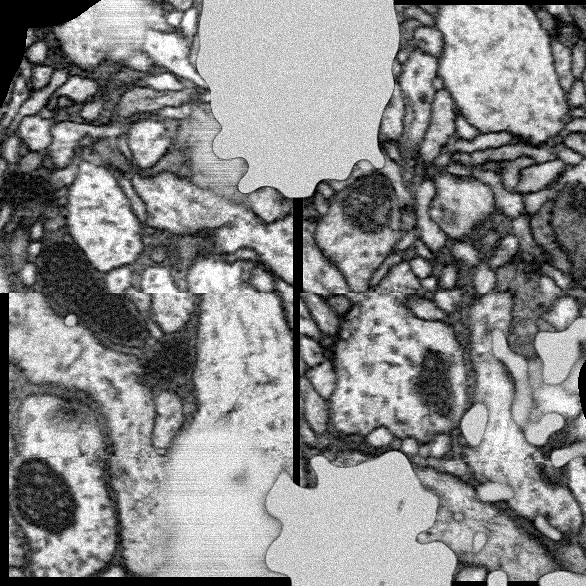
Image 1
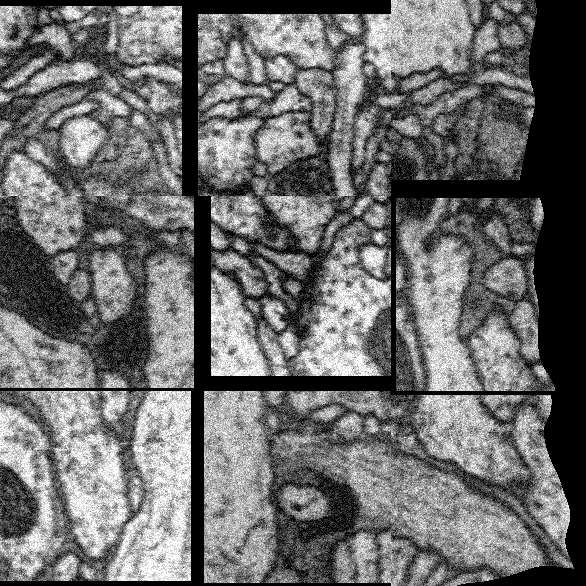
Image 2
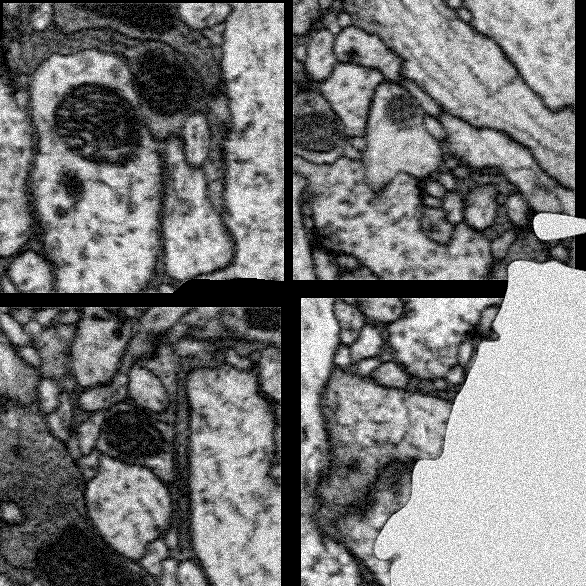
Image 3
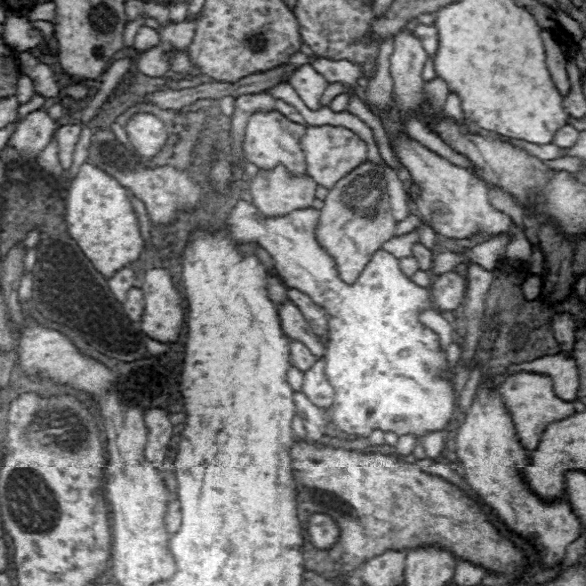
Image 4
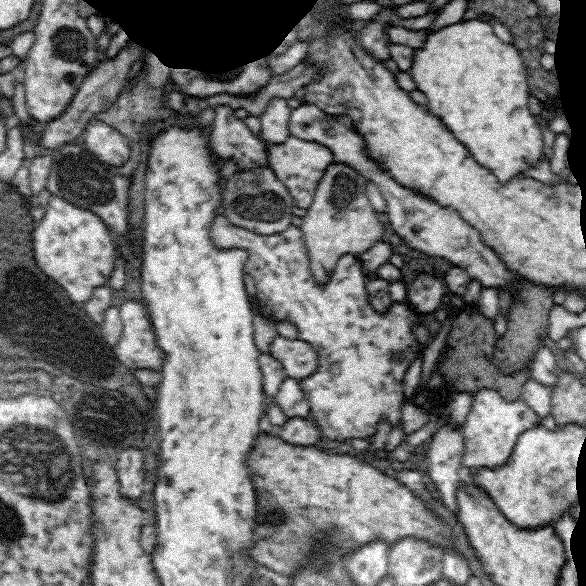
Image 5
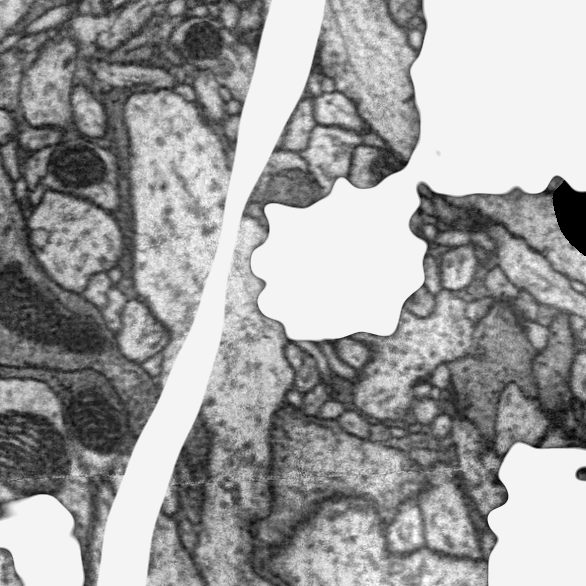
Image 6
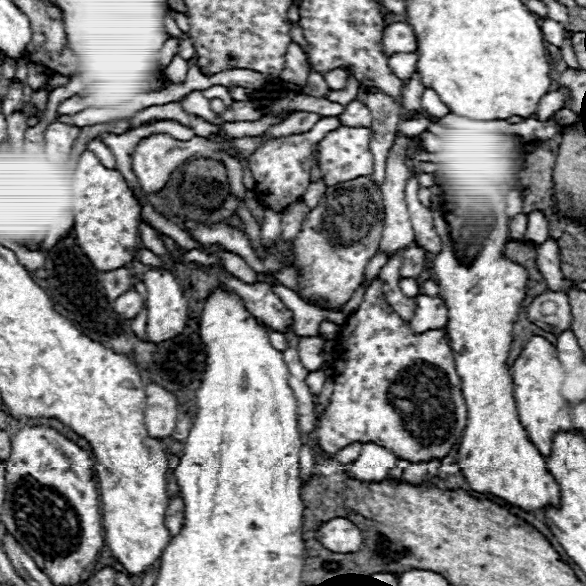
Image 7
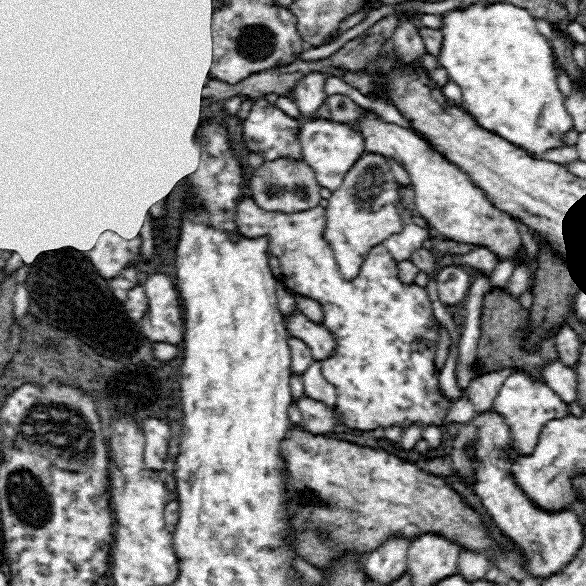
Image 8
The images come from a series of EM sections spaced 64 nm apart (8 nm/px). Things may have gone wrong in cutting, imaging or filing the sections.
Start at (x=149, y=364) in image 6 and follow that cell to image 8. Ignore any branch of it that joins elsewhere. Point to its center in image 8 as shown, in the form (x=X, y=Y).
(x=164, y=352)

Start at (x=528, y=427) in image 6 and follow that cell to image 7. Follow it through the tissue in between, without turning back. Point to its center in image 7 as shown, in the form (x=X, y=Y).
(x=538, y=376)

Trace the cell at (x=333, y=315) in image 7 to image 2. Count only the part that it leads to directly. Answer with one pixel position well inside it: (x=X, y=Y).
(x=274, y=277)

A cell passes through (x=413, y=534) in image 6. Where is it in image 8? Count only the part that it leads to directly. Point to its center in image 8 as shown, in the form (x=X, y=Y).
(x=386, y=566)

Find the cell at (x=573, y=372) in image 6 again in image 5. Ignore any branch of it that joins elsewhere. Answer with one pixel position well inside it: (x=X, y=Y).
(x=544, y=367)

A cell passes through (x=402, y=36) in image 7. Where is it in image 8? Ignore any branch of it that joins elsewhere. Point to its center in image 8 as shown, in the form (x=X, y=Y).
(x=433, y=38)

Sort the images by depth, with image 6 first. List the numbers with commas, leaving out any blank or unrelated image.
6, 3, 5, 8, 4, 1, 2, 7

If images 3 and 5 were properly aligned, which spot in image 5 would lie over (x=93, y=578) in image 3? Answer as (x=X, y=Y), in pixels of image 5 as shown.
(x=37, y=321)

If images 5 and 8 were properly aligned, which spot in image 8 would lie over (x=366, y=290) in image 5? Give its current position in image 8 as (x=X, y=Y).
(x=394, y=274)

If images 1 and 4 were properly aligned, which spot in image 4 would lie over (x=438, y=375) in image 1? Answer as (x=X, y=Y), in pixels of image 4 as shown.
(x=432, y=380)

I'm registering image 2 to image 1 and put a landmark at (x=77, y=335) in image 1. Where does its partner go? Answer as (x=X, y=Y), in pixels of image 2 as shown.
(x=19, y=331)

